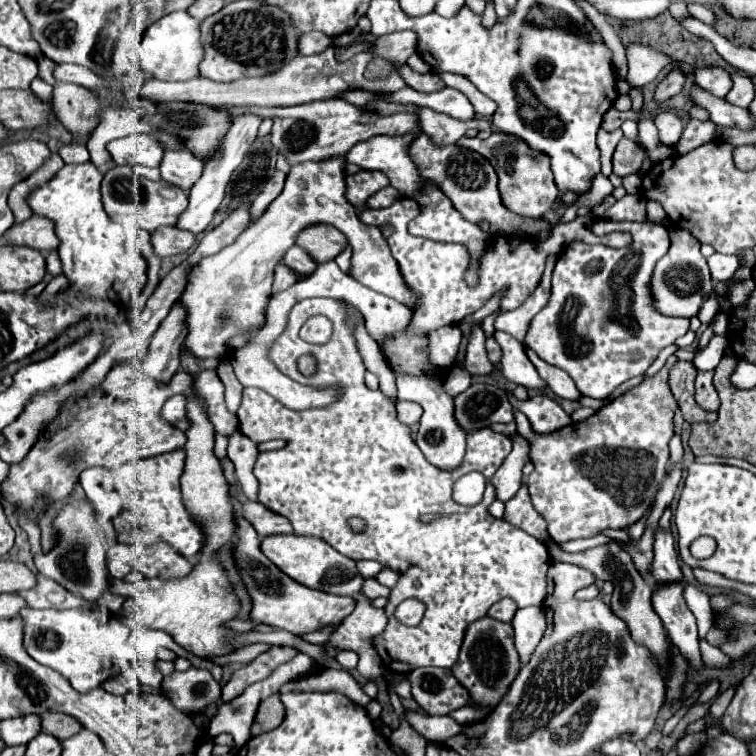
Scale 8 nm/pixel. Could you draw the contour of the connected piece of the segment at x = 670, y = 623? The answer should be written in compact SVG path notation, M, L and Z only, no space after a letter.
M683 583L665 585L653 593L653 609L661 617L669 641L679 649L679 653L689 661L689 667L695 671L703 669L699 653L697 623L693 613L683 601Z

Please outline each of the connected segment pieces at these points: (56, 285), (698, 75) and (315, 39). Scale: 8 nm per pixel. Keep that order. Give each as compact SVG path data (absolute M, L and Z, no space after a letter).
M63 273L51 277L49 283L47 283L47 287L45 287L45 295L53 295L53 293L57 293L59 289L63 289L63 285L65 285L65 287L69 285L69 279L67 279Z
M721 67L695 69L695 83L701 89L707 89L709 93L715 93L715 97L725 97L733 87L731 77Z
M311 31L311 33L303 33L299 37L299 53L303 55L311 55L311 53L317 53L325 47L331 45L331 39L325 35L325 33L319 33L319 31Z

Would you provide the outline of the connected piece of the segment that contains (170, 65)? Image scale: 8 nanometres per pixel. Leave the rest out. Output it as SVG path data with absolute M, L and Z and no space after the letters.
M175 11L159 21L155 21L145 31L147 49L147 73L161 81L187 81L199 77L199 61L203 59L203 49L199 43L199 21L185 11Z

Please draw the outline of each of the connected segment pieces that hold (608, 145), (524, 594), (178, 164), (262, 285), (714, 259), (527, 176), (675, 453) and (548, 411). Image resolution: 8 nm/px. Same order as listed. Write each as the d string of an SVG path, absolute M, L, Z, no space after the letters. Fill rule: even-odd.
M600 128L597 133L597 145L600 149L601 155L601 173L605 177L611 175L611 165L605 167L605 163L611 163L611 155L619 143L619 139L623 137L623 131L621 129L615 129L615 131L605 131L605 129Z
M317 297L303 299L291 307L287 329L273 341L269 349L269 357L273 365L277 365L281 373L285 373L297 383L343 385L343 397L339 399L339 403L333 403L329 407L319 407L319 409L291 411L260 389L244 388L243 390L241 407L237 411L239 431L253 441L285 439L289 443L279 451L259 453L255 463L255 477L259 479L259 501L267 509L279 515L285 515L293 523L295 535L311 535L311 537L323 539L333 549L337 549L339 553L351 559L373 559L383 567L389 567L395 573L399 573L399 581L391 589L389 603L385 605L389 623L385 631L373 637L371 641L373 649L377 651L387 671L409 673L411 669L423 667L423 665L451 669L457 661L465 629L473 621L487 615L493 603L505 597L511 597L513 601L517 601L519 607L543 605L543 597L547 597L547 569L551 565L551 557L543 541L487 513L489 505L497 499L495 487L491 483L487 483L483 501L475 507L463 507L451 499L453 483L469 471L479 471L489 481L499 469L499 465L505 461L505 457L511 453L513 441L507 435L491 430L490 427L475 429L466 435L465 456L463 465L459 465L459 469L443 471L431 465L429 461L425 461L421 449L411 437L411 429L401 421L397 421L395 403L381 391L369 391L365 387L363 383L365 365L357 347L353 345L351 329L345 325L343 319L345 315L343 315L341 303L331 299L317 299ZM313 315L327 315L333 321L335 331L331 341L325 345L311 345L299 337L299 329ZM305 353L311 353L317 359L317 369L313 375L303 375L297 367L297 359ZM421 515L443 515L447 519L447 533L437 533L439 529L437 527L433 529L433 523L423 523ZM352 516L365 521L363 531L357 533L351 529L348 520ZM409 597L415 597L427 605L425 617L417 627L403 627L393 615L397 605Z
M163 149L163 165L159 165L159 169L163 181L177 185L183 191L189 191L193 183L201 177L203 163L195 159L189 151Z
M345 157L327 159L327 161L307 161L305 165L295 165L289 171L283 193L267 207L267 213L253 221L241 237L221 249L217 255L205 257L191 271L187 289L181 297L187 307L187 325L189 335L185 347L189 347L197 357L221 359L225 353L225 343L239 333L245 333L249 327L263 323L263 309L271 297L273 269L279 265L283 255L301 229L315 223L331 223L337 227L353 247L353 263L349 275L363 283L365 287L397 299L399 303L413 305L413 295L405 287L403 277L397 269L397 261L391 257L389 245L377 227L369 227L359 221L357 209L345 199Z
M713 253L707 259L707 263L709 263L709 269L711 269L713 281L729 281L735 275L735 271L739 269L737 257L721 255L721 253Z
M493 131L491 137L487 137L487 139L461 137L457 141L457 145L477 151L479 155L487 157L487 161L493 163L493 169L499 175L499 191L503 197L503 205L509 211L513 211L517 215L525 215L525 217L541 217L555 203L559 191L553 183L549 157L545 153L531 149L525 141L519 141L519 137L511 137L509 133Z
M675 433L669 442L670 458L671 462L669 469L673 466L673 463L680 461L684 455L684 448L682 445L681 435Z
M509 393L511 403L527 415L527 419L531 421L531 427L535 429L535 433L551 433L551 431L559 431L565 425L571 423L571 417L559 407L559 403L555 403L549 397L543 395L535 395L527 401L517 401L513 397L513 393Z

